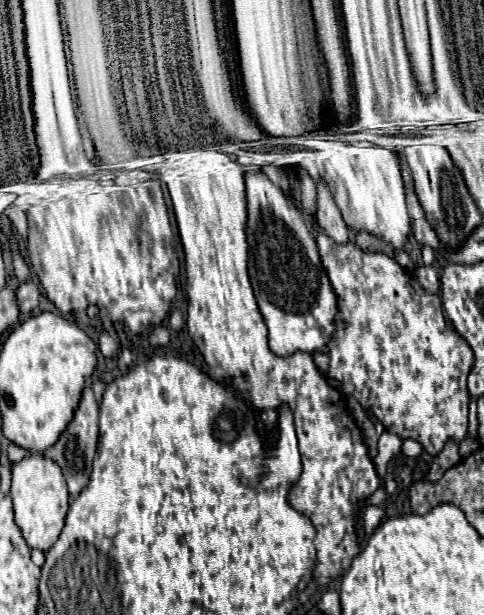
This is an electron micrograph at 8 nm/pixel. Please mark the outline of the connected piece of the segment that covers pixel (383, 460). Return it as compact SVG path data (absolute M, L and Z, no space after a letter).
M382 432L382 436L378 438L378 454L374 458L374 464L380 478L384 478L388 462L400 454L400 446L402 446L402 440L398 436L392 436L390 432Z

